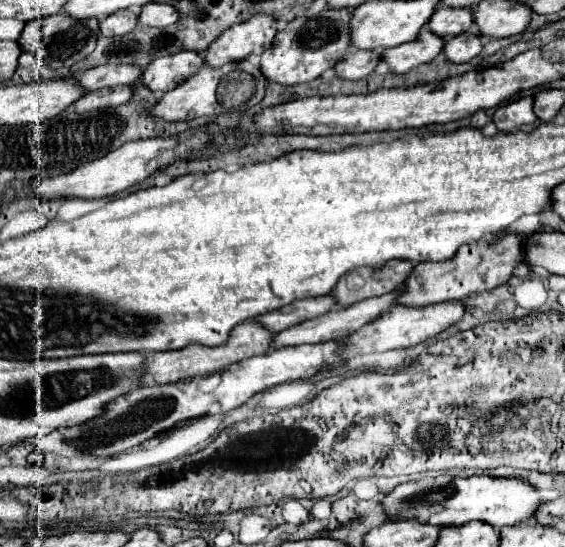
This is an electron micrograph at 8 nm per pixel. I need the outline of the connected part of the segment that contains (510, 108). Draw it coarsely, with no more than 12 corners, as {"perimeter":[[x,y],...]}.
{"perimeter":[[521,97],[495,109],[493,123],[511,133],[533,123],[533,97]]}

